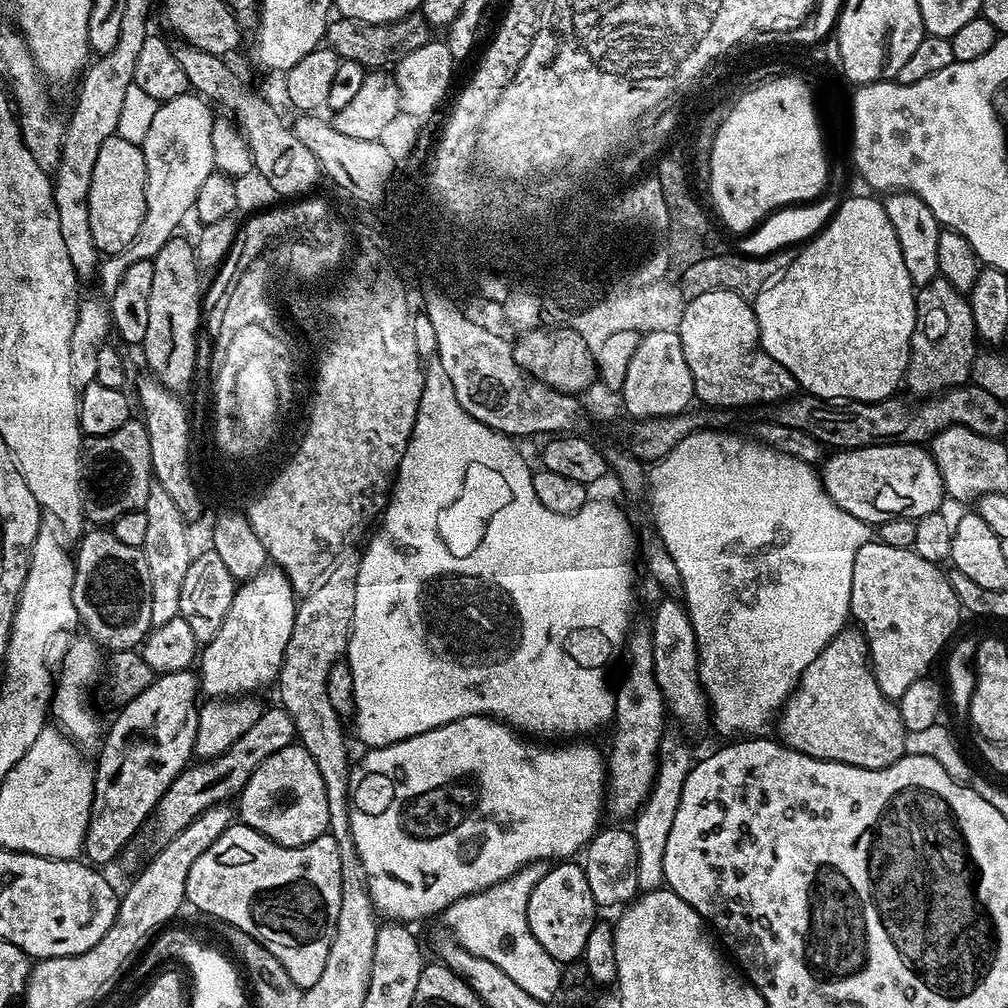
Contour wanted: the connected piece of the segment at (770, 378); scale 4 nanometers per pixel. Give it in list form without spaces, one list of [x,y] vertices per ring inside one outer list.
[[[730,290],[698,294],[686,306],[678,331],[690,378],[694,378],[695,399],[704,403],[701,405],[712,410],[748,408],[760,403],[776,406],[797,395],[794,377],[760,345],[756,309],[745,297]]]

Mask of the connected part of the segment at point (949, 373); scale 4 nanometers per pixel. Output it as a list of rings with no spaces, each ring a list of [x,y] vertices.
[[[942,279],[931,280],[928,284],[919,285],[916,294],[916,329],[912,335],[912,345],[908,355],[908,369],[904,375],[904,384],[916,398],[931,398],[942,392],[949,392],[973,379],[976,361],[978,359],[978,337],[974,326],[974,314],[968,305],[965,293],[954,290],[950,282]]]

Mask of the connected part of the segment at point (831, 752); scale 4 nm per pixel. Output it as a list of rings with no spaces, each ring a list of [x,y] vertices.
[[[845,626],[806,666],[800,683],[779,711],[779,720],[779,739],[810,758],[885,768],[906,755],[899,707],[882,694],[868,659],[868,643],[855,626]]]

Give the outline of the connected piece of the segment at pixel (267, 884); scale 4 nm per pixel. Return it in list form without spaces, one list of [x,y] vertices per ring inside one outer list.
[[[234,822],[213,842],[210,850],[198,854],[194,866],[190,866],[190,874],[186,874],[184,898],[189,905],[193,904],[198,911],[209,912],[216,919],[216,922],[229,924],[238,930],[246,930],[246,934],[250,934],[250,938],[262,942],[262,946],[266,946],[266,950],[270,950],[270,954],[274,954],[274,958],[278,958],[278,962],[282,962],[282,966],[286,966],[286,974],[290,974],[290,978],[294,978],[294,982],[299,988],[309,988],[314,986],[314,982],[318,982],[318,977],[321,976],[322,970],[326,966],[326,954],[330,954],[330,942],[334,942],[334,926],[338,926],[338,910],[342,907],[342,861],[338,859],[338,842],[334,842],[332,836],[325,834],[314,838],[314,842],[310,842],[306,846],[291,848],[275,844],[270,838],[258,834],[258,830]]]

